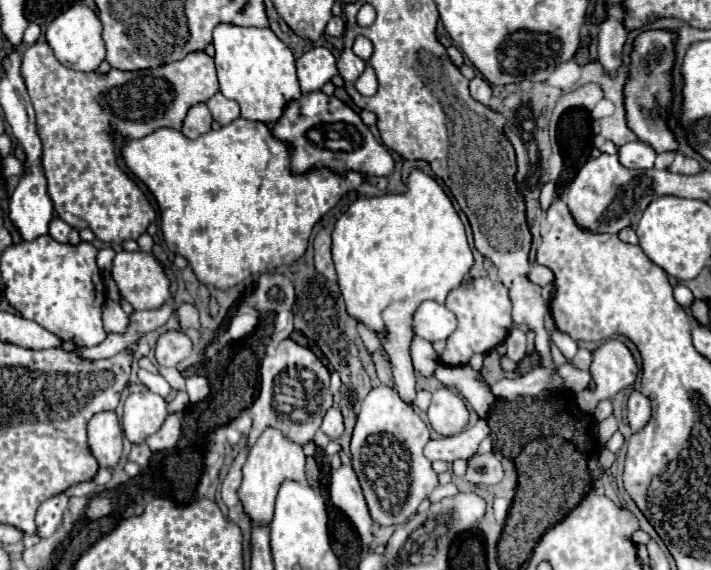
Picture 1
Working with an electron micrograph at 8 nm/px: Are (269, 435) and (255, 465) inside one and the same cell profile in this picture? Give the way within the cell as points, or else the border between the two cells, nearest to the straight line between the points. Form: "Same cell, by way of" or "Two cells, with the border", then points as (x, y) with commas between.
Same cell, by way of (258, 450)

